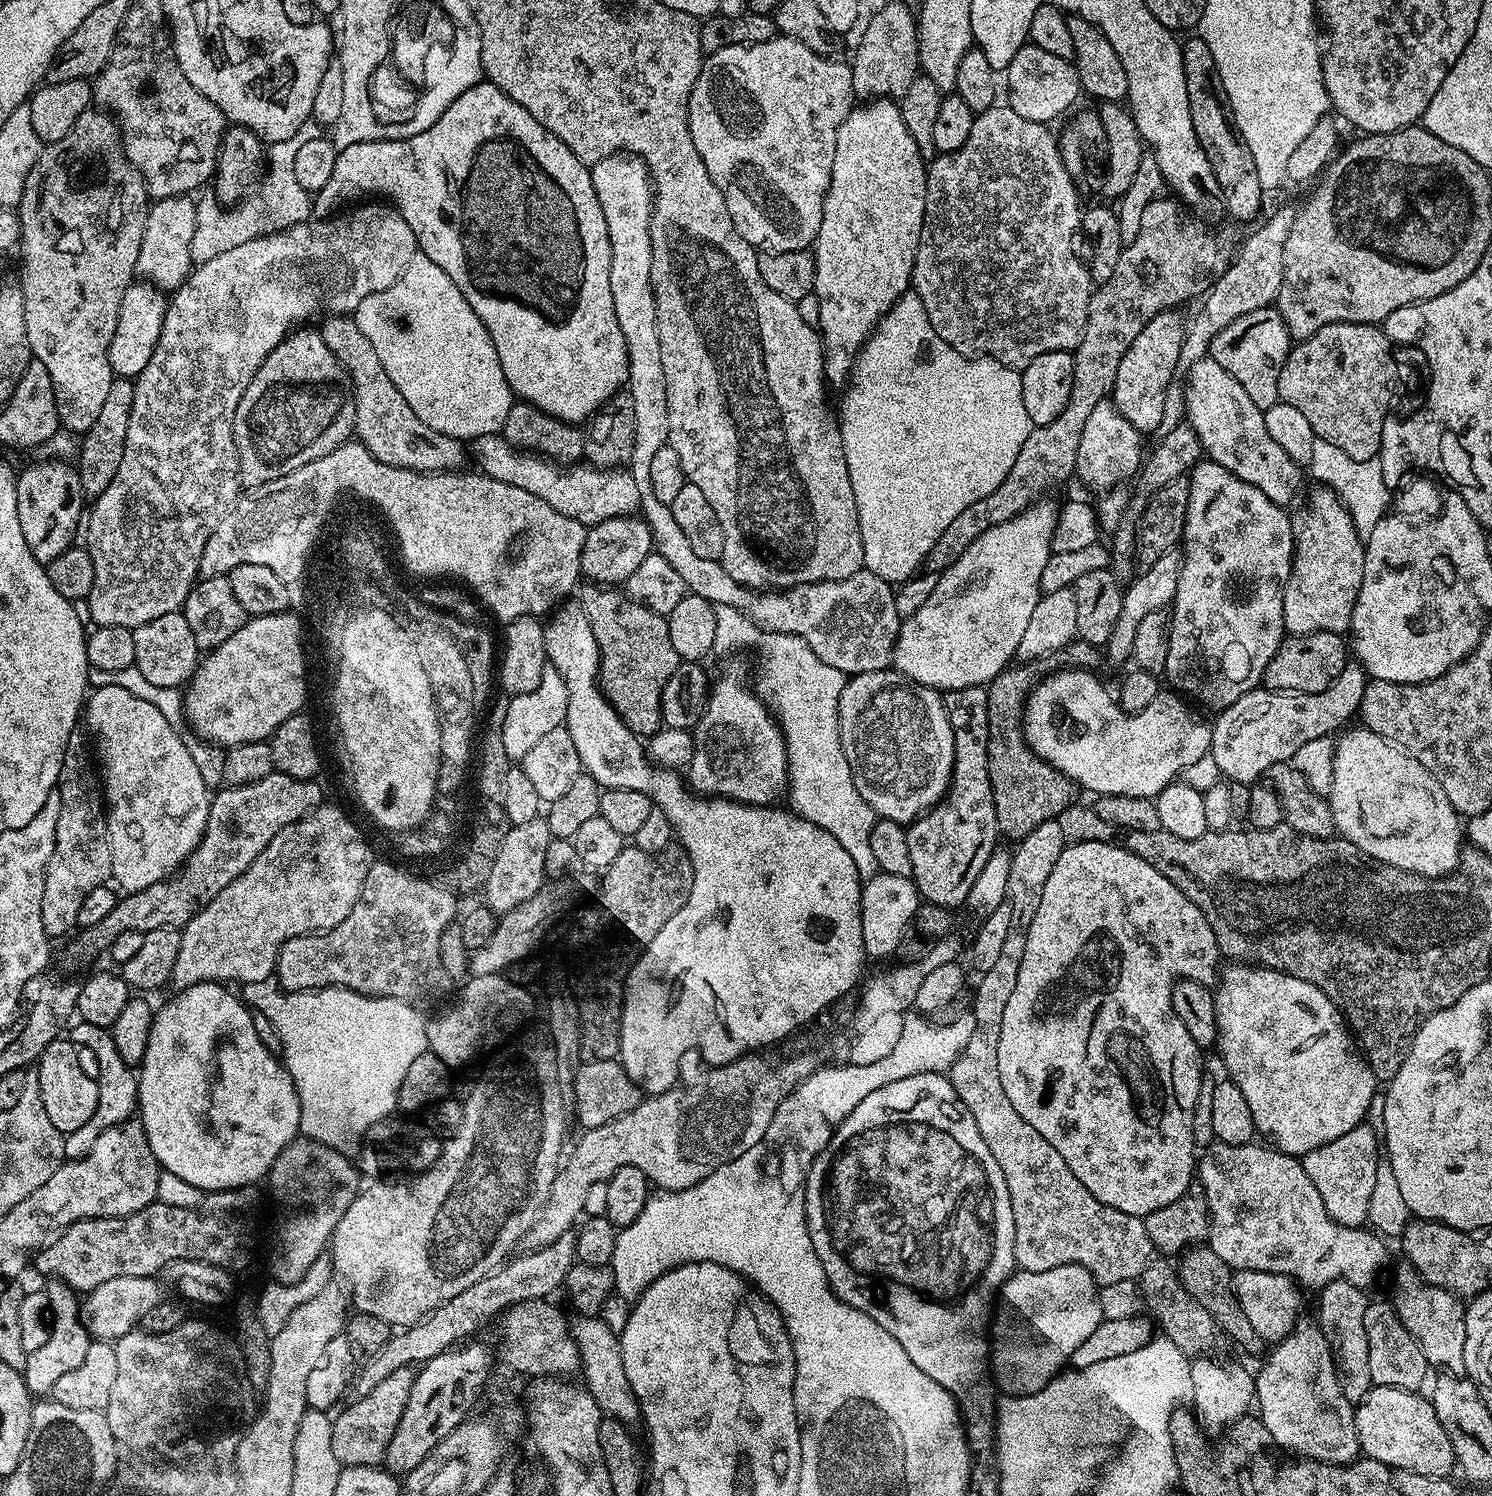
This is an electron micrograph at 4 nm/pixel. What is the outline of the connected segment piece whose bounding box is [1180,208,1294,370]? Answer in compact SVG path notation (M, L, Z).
M1280 208L1257 232L1250 233L1248 241L1241 248L1238 248L1232 263L1228 265L1228 269L1222 274L1222 278L1218 278L1215 284L1208 289L1202 300L1204 305L1197 310L1196 317L1190 320L1190 323L1187 325L1184 341L1182 342L1182 350L1180 351L1181 369L1187 370L1200 360L1205 359L1209 355L1218 330L1230 326L1230 322L1234 322L1234 318L1242 318L1242 314L1250 314L1250 310L1269 307L1275 301L1276 295L1280 293L1282 278L1284 277L1282 246L1286 242L1286 234L1292 225L1293 215L1293 209Z

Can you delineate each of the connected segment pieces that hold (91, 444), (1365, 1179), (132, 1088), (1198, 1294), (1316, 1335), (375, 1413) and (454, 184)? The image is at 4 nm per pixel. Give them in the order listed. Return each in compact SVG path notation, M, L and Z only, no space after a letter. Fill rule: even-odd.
M113 377L105 404L97 420L82 434L76 455L76 469L82 490L87 499L95 500L105 492L106 487L118 474L119 463L126 442L126 426L129 424L130 407L133 405L134 382L129 377Z
M1365 1122L1354 1130L1342 1134L1342 1138L1334 1138L1334 1142L1326 1142L1326 1146L1318 1146L1318 1150L1310 1150L1302 1158L1306 1174L1314 1182L1315 1189L1322 1194L1326 1212L1336 1224L1344 1227L1361 1227L1368 1224L1370 1210L1370 1194L1374 1191L1374 1178L1378 1176L1378 1164L1382 1160L1382 1140L1377 1129Z
M83 1022L73 1023L71 1028L72 1043L81 1050L89 1048L93 1058L96 1059L94 1079L98 1086L98 1106L94 1110L94 1114L90 1114L90 1122L86 1122L86 1126L78 1126L78 1130L67 1133L64 1137L65 1157L68 1160L81 1160L90 1150L90 1146L94 1146L98 1134L102 1134L115 1124L123 1124L125 1120L131 1120L137 1115L140 1082L133 1065L122 1062L122 1054L118 1054L118 1046L114 1046L114 1038L109 1029Z
M1193 1246L1183 1253L1178 1260L1178 1271L1180 1274L1182 1286L1186 1288L1186 1293L1194 1298L1203 1309L1208 1310L1214 1318L1217 1326L1226 1333L1236 1344L1241 1344L1246 1351L1252 1356L1263 1357L1266 1352L1266 1341L1258 1334L1258 1330L1254 1330L1254 1326L1250 1326L1250 1321L1246 1319L1246 1314L1242 1314L1242 1306L1236 1297L1236 1291L1232 1285L1234 1271L1231 1266L1227 1265L1221 1258L1218 1258L1214 1250L1208 1246Z
M1312 1326L1312 1328L1297 1327L1291 1332L1285 1340L1279 1341L1275 1345L1276 1348L1267 1353L1264 1365L1260 1368L1260 1373L1255 1373L1254 1379L1256 1382L1256 1398L1255 1403L1260 1404L1258 1415L1260 1421L1266 1426L1266 1430L1270 1430L1270 1438L1274 1438L1276 1445L1284 1449L1285 1453L1295 1454L1300 1458L1307 1458L1310 1460L1322 1460L1329 1464L1350 1464L1353 1460L1361 1455L1360 1443L1358 1442L1358 1434L1356 1433L1356 1413L1354 1411L1353 1401L1346 1398L1346 1394L1340 1385L1340 1373L1336 1371L1336 1361L1332 1359L1332 1347L1328 1344L1324 1333L1320 1331L1319 1327Z
M399 1368L383 1382L378 1382L378 1386L370 1390L370 1394L353 1399L353 1404L345 1412L335 1413L337 1416L332 1420L330 1450L334 1450L334 1458L338 1458L343 1467L375 1468L383 1465L386 1446L390 1446L390 1438L394 1438L398 1422L402 1422L402 1410L406 1410L406 1402L410 1402L410 1390L415 1381L416 1372L412 1368Z
M481 82L470 86L422 134L414 134L401 140L375 140L374 142L358 142L354 146L346 146L336 153L334 170L326 186L315 193L312 203L312 216L327 218L337 210L343 209L351 196L359 192L377 192L406 218L406 226L414 230L417 249L430 262L442 266L446 274L462 290L466 302L482 318L482 326L490 334L494 342L494 350L498 350L498 358L502 362L502 374L506 374L506 382L512 387L513 397L523 403L538 406L546 414L570 424L579 425L596 415L605 402L613 394L621 391L628 382L628 343L622 334L622 326L618 326L618 314L614 312L614 294L610 294L610 238L606 230L606 218L602 214L602 206L598 202L598 194L594 194L594 182L589 165L583 164L562 141L550 130L546 130L518 102L514 102L498 86Z

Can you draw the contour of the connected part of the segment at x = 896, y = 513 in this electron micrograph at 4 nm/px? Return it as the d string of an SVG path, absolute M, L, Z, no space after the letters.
M907 291L899 296L892 308L880 319L875 332L856 353L852 366L852 375L844 401L840 404L838 427L842 438L842 450L846 458L846 470L850 474L850 486L854 486L854 502L858 506L860 533L865 557L870 558L870 569L879 578L893 586L899 586L905 580L912 579L925 567L930 550L934 550L934 542L942 538L946 526L966 510L966 506L974 506L986 494L994 494L998 486L1002 486L1002 478L1010 474L1010 466L1014 466L1014 458L1018 458L1018 450L1022 450L1022 442L1032 433L1034 425L1030 422L1030 414L1026 414L1026 402L1022 402L1022 378L1014 368L1002 366L1002 362L988 357L971 357L958 354L930 326L930 318L922 306L922 298L914 291Z

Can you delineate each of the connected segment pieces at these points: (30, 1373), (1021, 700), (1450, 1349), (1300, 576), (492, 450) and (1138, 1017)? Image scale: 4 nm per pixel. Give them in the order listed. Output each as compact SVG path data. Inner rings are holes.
M59 1282L49 1284L52 1285L47 1285L46 1291L52 1307L52 1333L46 1346L42 1346L42 1350L34 1350L28 1354L22 1373L29 1393L36 1398L51 1393L54 1382L58 1382L58 1378L62 1378L62 1374L75 1370L84 1361L90 1343L88 1330L82 1323L82 1304L77 1293L67 1284Z
M1024 662L1017 666L1009 666L987 685L988 701L986 714L988 715L988 769L990 782L994 794L994 810L996 811L996 826L1001 837L1009 836L1012 842L1018 842L1030 834L1030 830L1042 826L1042 822L1050 822L1062 814L1077 799L1077 785L1066 774L1062 774L1054 765L1048 764L1025 741L1022 744L1008 744L1008 736L1004 736L1004 708L1012 712L1012 708L1024 708L1029 692L1036 687L1041 679L1041 665L1036 662Z
M1400 1262L1392 1276L1392 1309L1398 1314L1402 1326L1418 1342L1422 1354L1433 1369L1440 1368L1445 1373L1460 1374L1464 1372L1464 1355L1466 1354L1465 1305L1452 1293L1423 1280L1407 1262Z
M1323 486L1314 487L1308 496L1308 505L1292 516L1292 569L1284 587L1282 618L1288 636L1309 636L1315 632L1347 633L1352 627L1354 602L1358 602L1358 590L1364 573L1364 546L1346 506Z
M500 434L479 436L477 440L471 441L470 456L476 459L475 467L483 475L510 486L518 486L518 490L530 490L530 494L542 498L546 506L554 506L558 514L566 514L566 518L574 518L574 522L585 526L633 515L640 507L638 485L631 471L623 467L594 468L587 462L565 466L546 456L516 448Z
M1078 842L1065 846L1062 854L1058 854L1058 862L1054 862L1054 870L1050 870L1050 878L1046 878L1040 905L1034 914L1034 922L1030 922L1030 930L1026 934L1026 951L1022 954L1022 966L1018 966L1018 982L1014 982L1014 994L1010 994L1009 1000L1006 1001L1006 1010L1002 1013L1002 1035L998 1038L998 1078L1002 1078L1002 1090L1006 1090L1006 1098L1010 1098L1010 1106L1014 1106L1014 1110L1018 1110L1018 1114L1022 1114L1022 1118L1026 1118L1026 1122L1030 1122L1030 1126L1034 1126L1034 1130L1038 1130L1038 1134L1042 1134L1042 1138L1046 1138L1046 1142L1050 1142L1050 1146L1058 1150L1058 1154L1062 1154L1062 1162L1066 1162L1074 1178L1078 1178L1078 1182L1082 1182L1082 1186L1086 1186L1086 1190L1090 1190L1090 1194L1094 1194L1098 1202L1106 1202L1106 1206L1114 1206L1114 1210L1122 1210L1122 1214L1146 1217L1154 1210L1162 1210L1162 1206L1170 1206L1174 1198L1182 1198L1182 1194L1186 1194L1188 1187L1194 1183L1198 1149L1194 1142L1192 1127L1194 1110L1198 1106L1198 1090L1206 1072L1205 1069L1200 1069L1202 1049L1195 1044L1193 1038L1190 1038L1178 1014L1174 1014L1172 985L1181 978L1198 980L1202 984L1211 985L1217 979L1220 963L1222 964L1220 947L1214 938L1214 930L1210 930L1210 922L1206 922L1206 914L1202 914L1202 910L1198 910L1198 906L1194 906L1194 902L1190 902L1190 898L1186 898L1186 894L1182 894L1182 890L1178 890L1178 886L1174 886L1170 878L1158 874L1158 870L1154 870L1150 862L1138 858L1138 854L1134 854L1116 842Z

